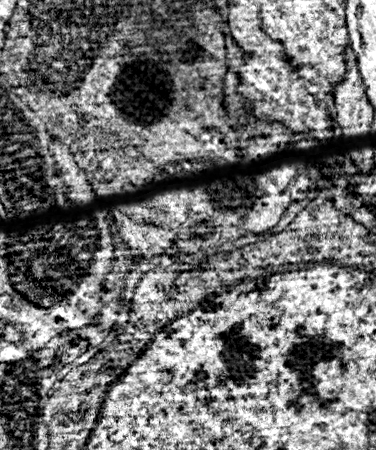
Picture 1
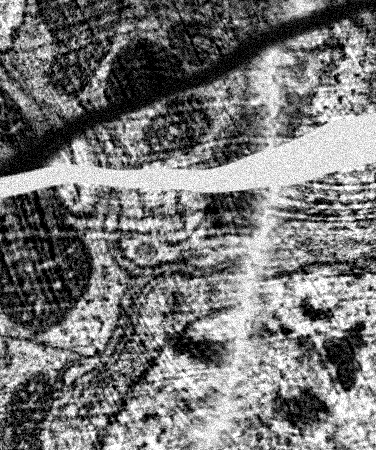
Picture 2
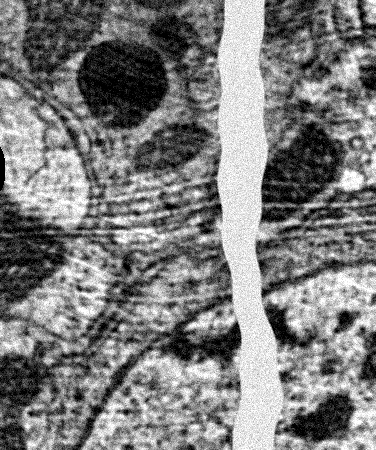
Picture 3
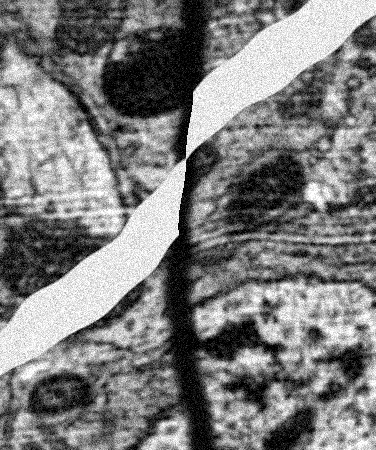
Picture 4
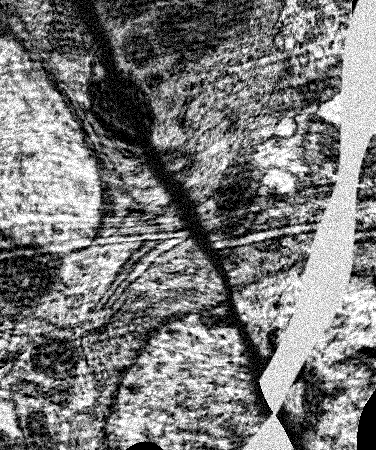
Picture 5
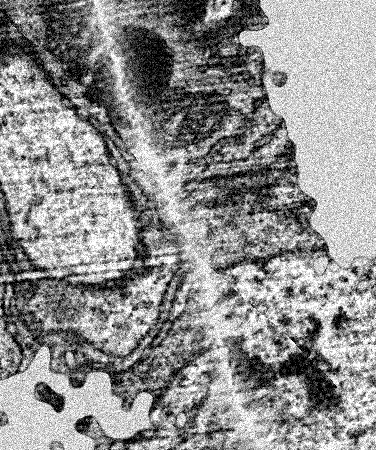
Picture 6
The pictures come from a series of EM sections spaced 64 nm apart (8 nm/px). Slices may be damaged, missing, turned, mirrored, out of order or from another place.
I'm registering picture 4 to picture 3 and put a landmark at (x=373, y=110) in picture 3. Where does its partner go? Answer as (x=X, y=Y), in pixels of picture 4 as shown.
(x=351, y=135)

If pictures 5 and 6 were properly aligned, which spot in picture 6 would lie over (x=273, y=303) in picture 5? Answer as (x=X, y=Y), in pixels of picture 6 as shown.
(x=256, y=288)

